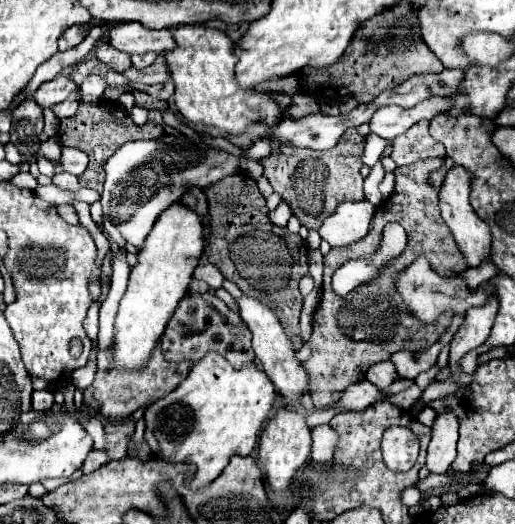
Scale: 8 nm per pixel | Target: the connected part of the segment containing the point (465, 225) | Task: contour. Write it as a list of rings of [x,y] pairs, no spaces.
[[[453,166],[441,186],[441,192],[439,192],[439,210],[457,242],[461,254],[465,256],[465,264],[469,268],[475,268],[481,262],[489,260],[491,232],[489,232],[489,226],[475,214],[475,210],[469,204],[469,182],[471,182],[471,174],[467,174],[467,170],[463,170],[461,166]]]

